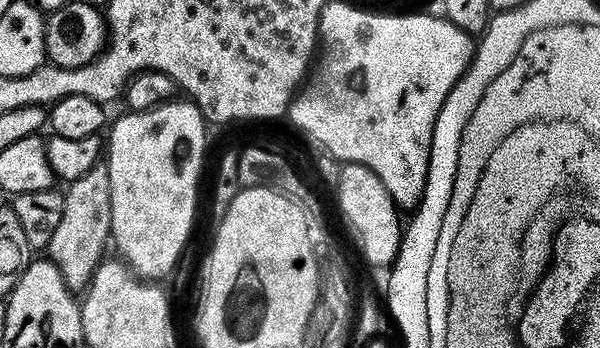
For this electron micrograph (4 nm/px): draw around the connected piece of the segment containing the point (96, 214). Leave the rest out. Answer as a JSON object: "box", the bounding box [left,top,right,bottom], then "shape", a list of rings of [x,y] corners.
{"box":[46,162,112,293],"shape":[[[107,162],[96,163],[94,169],[90,169],[90,173],[78,177],[78,181],[67,184],[63,197],[62,221],[58,221],[54,237],[50,237],[46,255],[54,265],[58,265],[58,273],[62,273],[68,288],[74,293],[80,293],[87,288],[92,275],[105,258],[104,250],[110,247],[112,218]]]}

